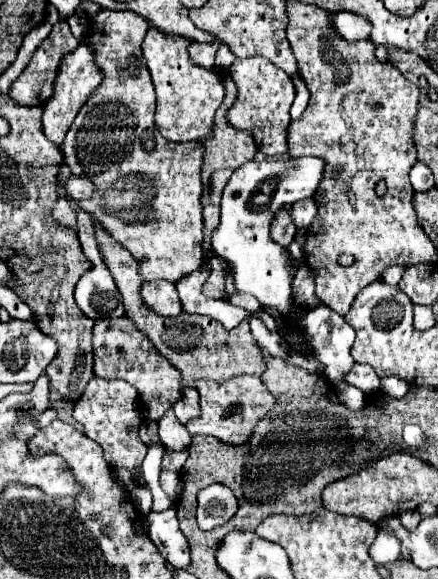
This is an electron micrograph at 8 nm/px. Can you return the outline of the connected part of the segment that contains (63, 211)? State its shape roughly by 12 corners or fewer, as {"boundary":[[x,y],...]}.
{"boundary":[[58,200],[52,216],[60,226],[76,230],[76,214],[70,202]]}

